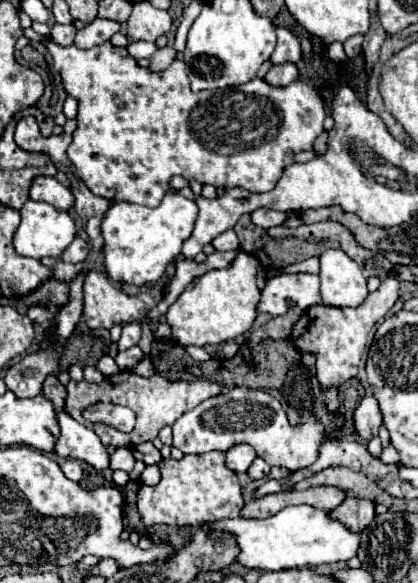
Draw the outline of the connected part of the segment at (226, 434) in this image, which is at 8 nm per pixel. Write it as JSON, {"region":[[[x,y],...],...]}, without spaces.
{"region":[[[233,387],[217,397],[211,397],[173,423],[173,447],[181,449],[185,455],[207,453],[215,449],[227,451],[235,443],[249,443],[271,467],[283,467],[291,473],[305,469],[315,461],[323,437],[323,423],[317,421],[309,410],[303,410],[299,423],[291,425],[285,419],[285,411],[277,399],[273,399],[269,393],[263,393],[261,389],[249,387]]]}

